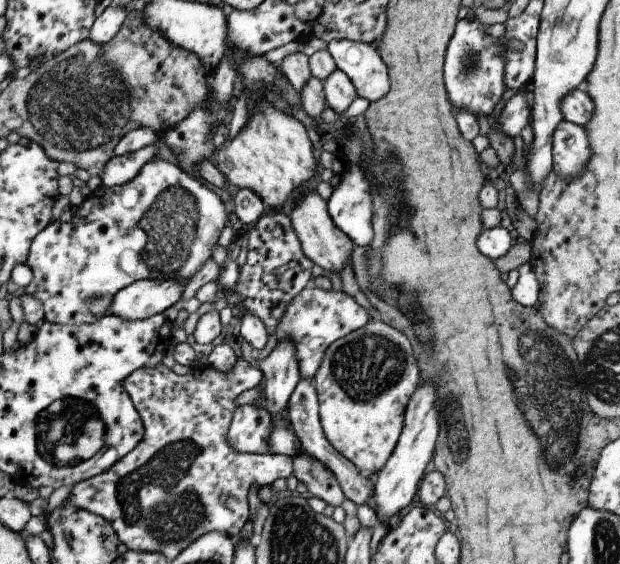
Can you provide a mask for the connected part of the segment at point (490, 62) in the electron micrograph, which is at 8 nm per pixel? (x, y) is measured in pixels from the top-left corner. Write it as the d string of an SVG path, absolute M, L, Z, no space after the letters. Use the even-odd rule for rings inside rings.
M474 17L472 20L463 18L455 24L455 32L447 44L443 62L443 82L451 106L473 112L477 120L481 115L488 117L493 112L493 106L507 90L503 84L503 50L497 42L498 38L487 35L487 25L481 23L482 20Z

